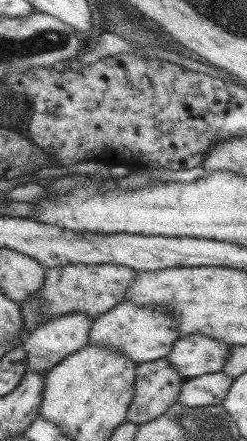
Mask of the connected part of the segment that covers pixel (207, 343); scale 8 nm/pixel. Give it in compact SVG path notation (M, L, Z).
M193 334L179 337L167 358L183 378L197 378L223 371L229 348L207 335Z

